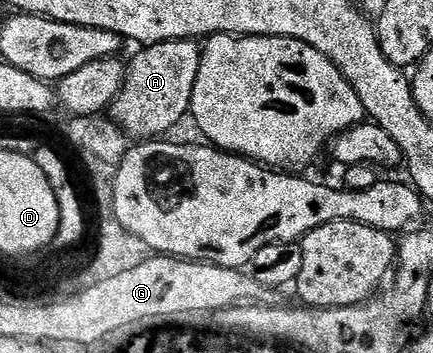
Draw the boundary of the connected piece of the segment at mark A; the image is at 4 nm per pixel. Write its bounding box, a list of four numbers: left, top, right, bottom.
[107,39,202,142]

